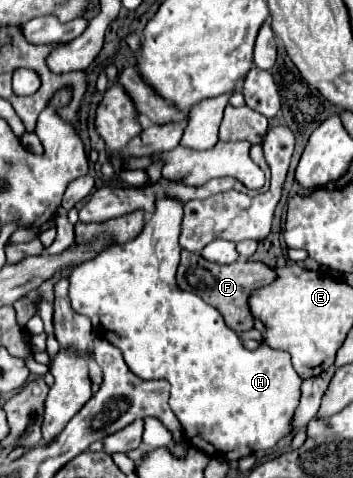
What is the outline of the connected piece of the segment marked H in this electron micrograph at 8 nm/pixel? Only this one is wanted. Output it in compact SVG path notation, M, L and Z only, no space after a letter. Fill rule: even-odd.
M159 198L157 200L157 210L153 212L153 216L147 220L145 228L141 230L141 234L125 244L115 244L111 246L109 250L101 252L97 258L89 260L89 262L83 262L79 268L75 268L69 276L69 298L71 298L71 306L79 312L79 314L85 314L87 318L91 318L91 322L95 324L93 330L97 336L109 340L111 344L115 344L117 348L121 348L123 354L125 354L125 362L127 366L131 368L133 374L137 374L139 378L145 378L145 380L153 380L153 378L165 378L169 380L171 384L171 410L173 414L177 416L177 420L181 422L183 430L185 430L185 440L189 444L193 444L195 448L201 448L203 452L207 452L211 458L217 458L217 460L239 460L243 456L249 456L249 454L255 454L259 450L267 450L271 446L275 446L275 442L279 438L283 438L285 434L291 432L291 416L299 404L299 396L301 396L301 378L299 374L293 370L293 364L291 364L291 356L283 350L273 350L265 344L261 344L257 350L247 350L243 348L239 336L225 326L221 314L209 306L207 302L203 302L199 296L195 294L189 294L189 292L183 292L177 288L175 284L175 272L177 272L177 266L179 266L179 252L181 252L181 246L177 242L179 238L179 232L181 232L181 216L183 216L183 206L175 200L169 200L169 198Z

